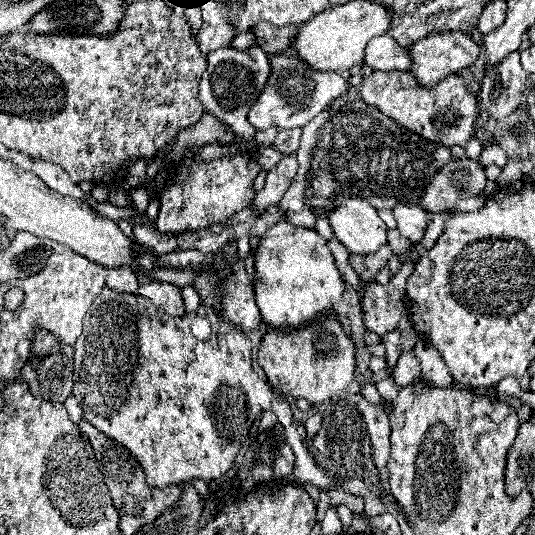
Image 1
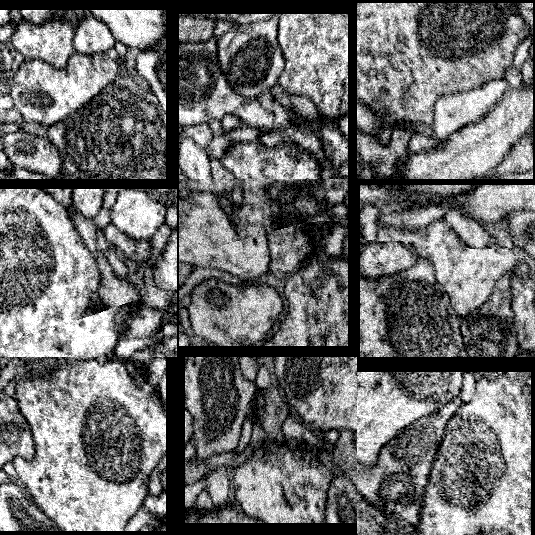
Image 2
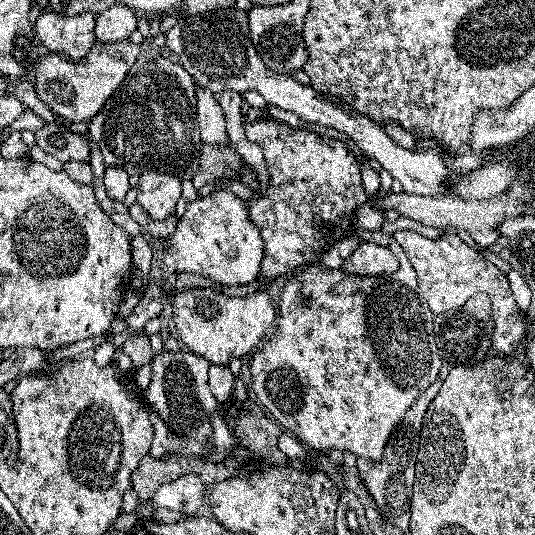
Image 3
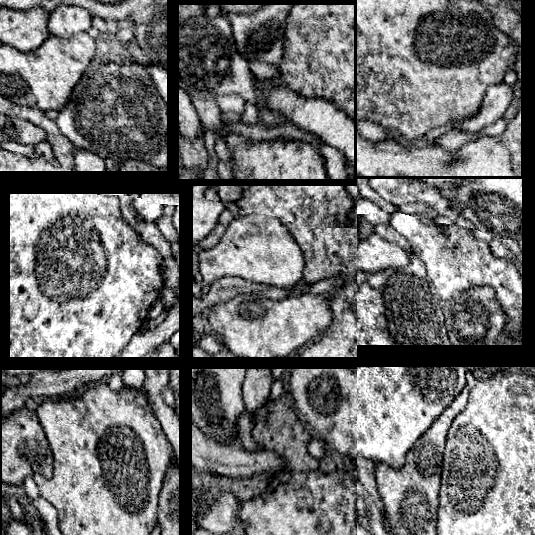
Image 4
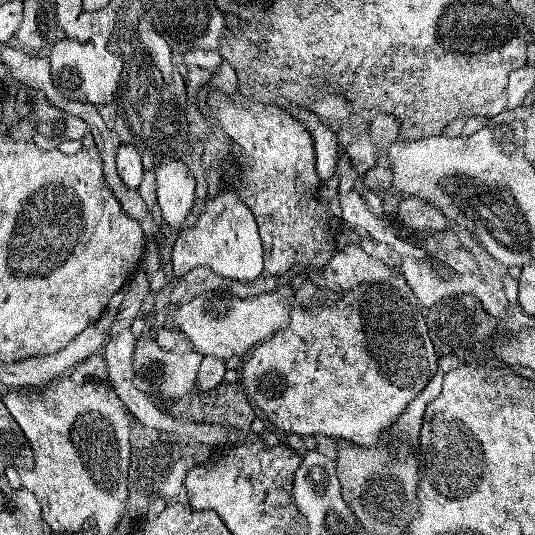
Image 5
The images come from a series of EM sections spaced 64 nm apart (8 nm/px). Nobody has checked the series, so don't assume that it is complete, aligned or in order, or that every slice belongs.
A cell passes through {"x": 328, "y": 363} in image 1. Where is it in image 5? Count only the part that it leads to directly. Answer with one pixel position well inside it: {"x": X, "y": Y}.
{"x": 228, "y": 326}

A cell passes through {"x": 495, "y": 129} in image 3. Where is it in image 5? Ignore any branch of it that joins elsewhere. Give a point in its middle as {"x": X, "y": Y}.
{"x": 524, "y": 80}

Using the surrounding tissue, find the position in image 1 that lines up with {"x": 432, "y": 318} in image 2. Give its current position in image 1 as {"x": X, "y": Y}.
{"x": 98, "y": 339}

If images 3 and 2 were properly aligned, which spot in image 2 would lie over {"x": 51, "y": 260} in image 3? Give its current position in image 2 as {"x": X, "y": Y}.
{"x": 11, "y": 282}

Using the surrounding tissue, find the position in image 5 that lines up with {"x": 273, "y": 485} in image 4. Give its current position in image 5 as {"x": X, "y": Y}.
{"x": 216, "y": 455}

